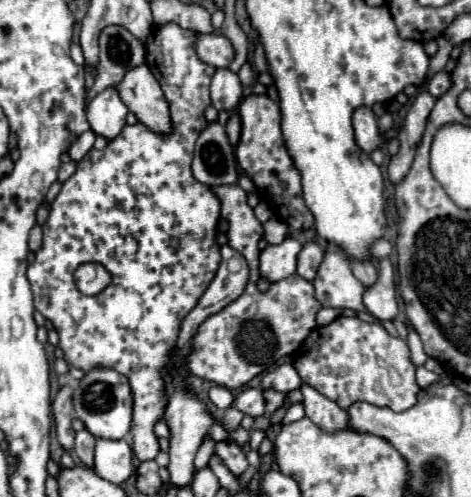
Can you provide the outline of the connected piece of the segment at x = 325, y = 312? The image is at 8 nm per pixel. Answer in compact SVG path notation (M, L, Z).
M322 308L320 312L318 312L318 316L316 316L316 320L318 320L318 326L326 326L326 324L330 324L334 318L338 318L342 314L342 308Z

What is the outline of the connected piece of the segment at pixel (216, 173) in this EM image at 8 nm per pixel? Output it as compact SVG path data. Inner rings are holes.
M218 122L208 124L208 128L198 136L192 172L194 178L208 186L238 182L238 162L234 148L228 142L224 126L220 126Z

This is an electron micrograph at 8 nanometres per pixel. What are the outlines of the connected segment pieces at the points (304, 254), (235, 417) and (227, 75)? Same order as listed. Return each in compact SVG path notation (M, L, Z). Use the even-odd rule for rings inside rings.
M316 242L304 244L302 252L298 254L298 274L304 280L312 282L316 278L316 272L318 272L318 266L320 266L322 258L324 258L324 250Z
M231 406L227 409L225 416L222 419L222 426L228 433L230 433L240 426L243 417L244 414L242 414L242 412Z
M218 68L216 74L212 76L212 106L222 112L230 112L240 104L242 98L242 84L238 80L238 76L234 72L230 72L228 68Z

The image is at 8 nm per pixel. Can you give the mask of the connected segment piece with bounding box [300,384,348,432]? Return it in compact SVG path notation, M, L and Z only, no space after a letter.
M302 384L300 392L304 396L302 400L304 412L314 424L318 424L326 432L348 428L348 414L336 402L332 402L330 398L326 398L308 384Z

